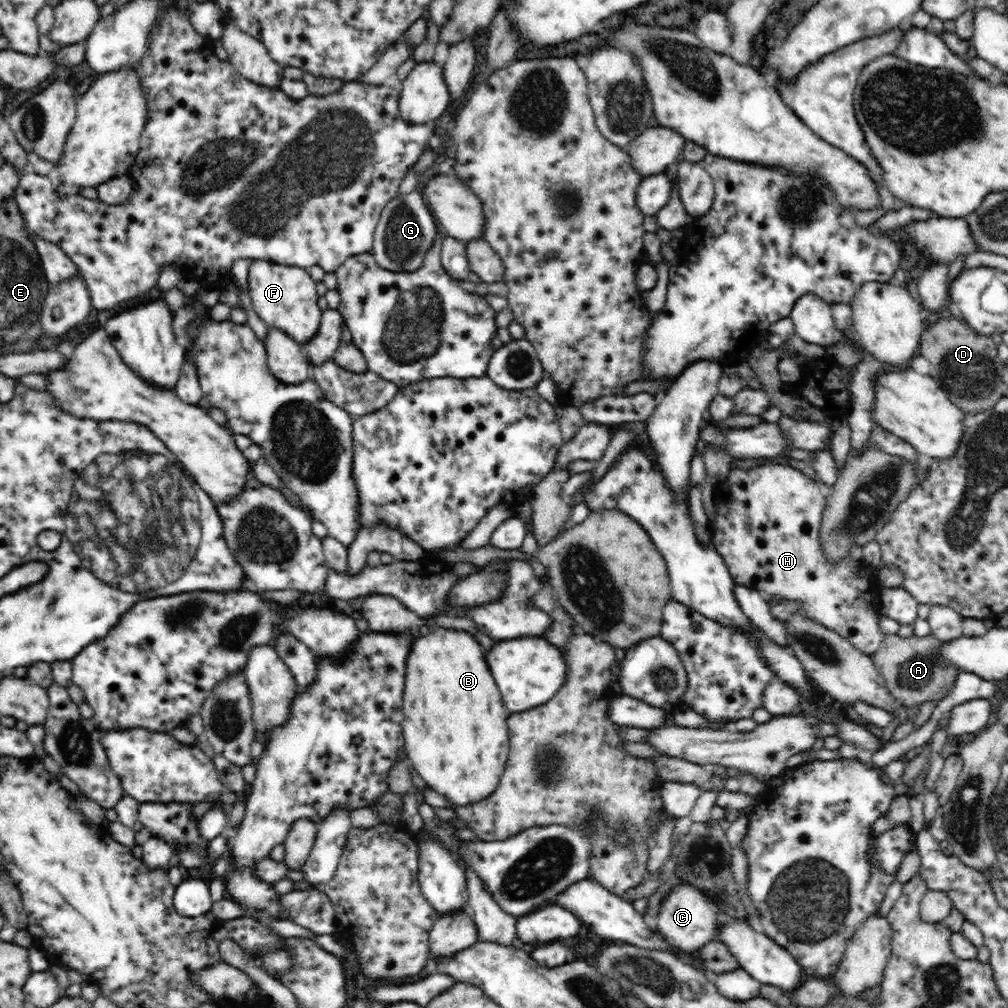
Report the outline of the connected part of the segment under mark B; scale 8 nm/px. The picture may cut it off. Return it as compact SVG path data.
M435 627L417 635L406 660L406 686L402 709L405 752L410 766L432 790L439 792L456 808L480 802L498 788L510 750L507 720L512 714L504 704L501 692L486 662L486 650L477 637L466 631Z

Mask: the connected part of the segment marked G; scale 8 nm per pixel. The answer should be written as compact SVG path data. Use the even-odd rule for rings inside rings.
M414 190L408 194L398 194L382 210L370 253L386 270L415 271L422 266L426 253L440 229L434 215L428 211L429 207L424 204L423 200L422 193Z

